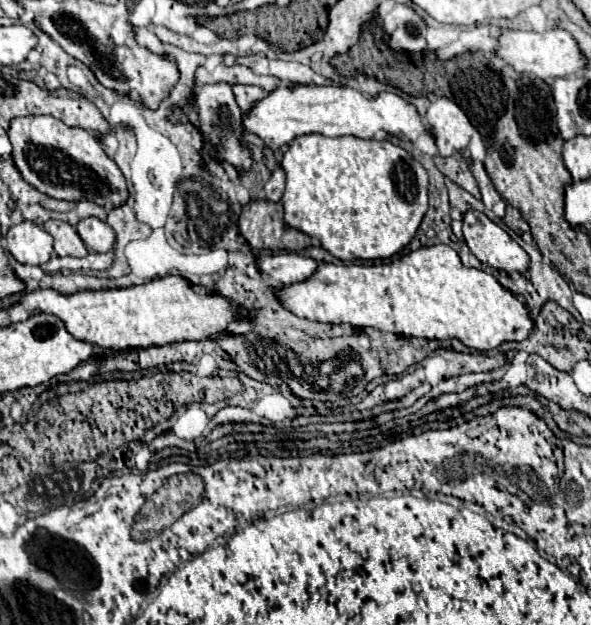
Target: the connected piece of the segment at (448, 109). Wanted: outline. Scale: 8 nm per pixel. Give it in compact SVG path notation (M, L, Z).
M433 98L427 110L427 122L443 158L463 152L475 130L465 112L449 98Z

